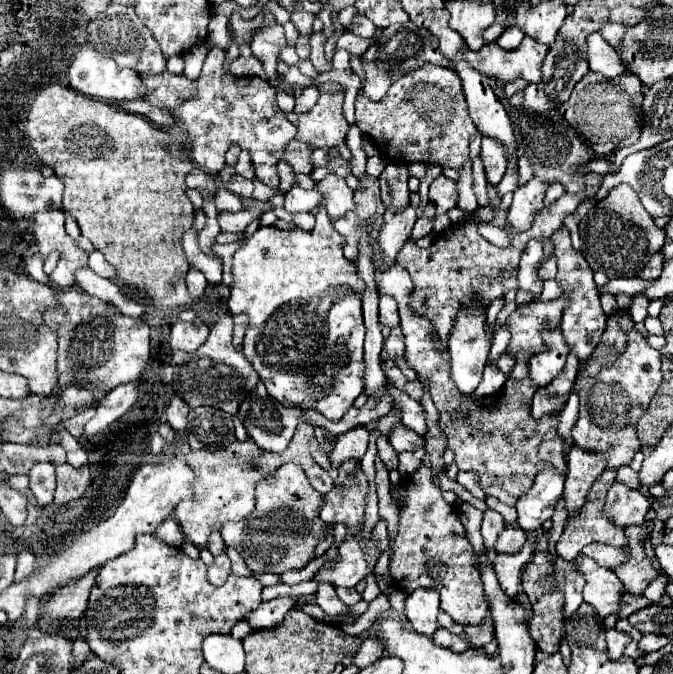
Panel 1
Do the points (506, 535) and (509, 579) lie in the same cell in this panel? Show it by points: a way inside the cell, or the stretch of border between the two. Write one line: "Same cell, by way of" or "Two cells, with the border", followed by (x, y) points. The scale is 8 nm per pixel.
Two cells, with the border (495, 553), (516, 554), (516, 552), (520, 552), (520, 550), (522, 550), (524, 544), (527, 542), (527, 539), (529, 537)

